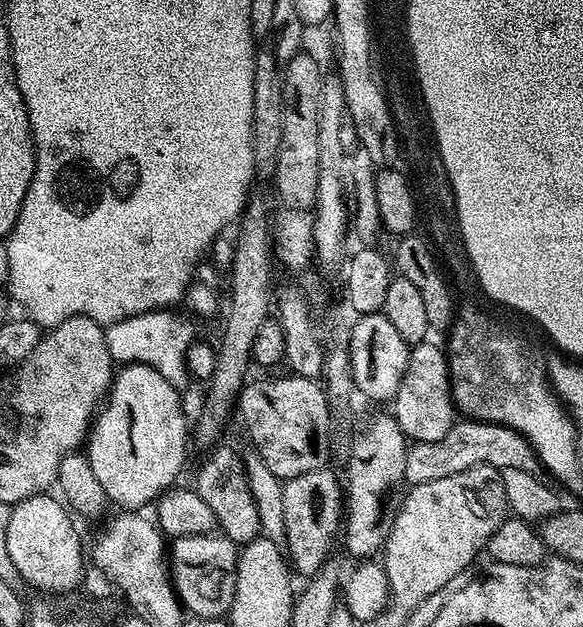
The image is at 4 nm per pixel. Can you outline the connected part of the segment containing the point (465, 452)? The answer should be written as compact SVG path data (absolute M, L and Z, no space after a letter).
M456 420L445 439L433 443L414 442L407 450L405 482L408 486L433 483L433 479L445 479L445 475L457 475L478 465L488 465L497 470L525 471L533 479L547 481L547 468L539 461L535 449L517 432L492 421Z

